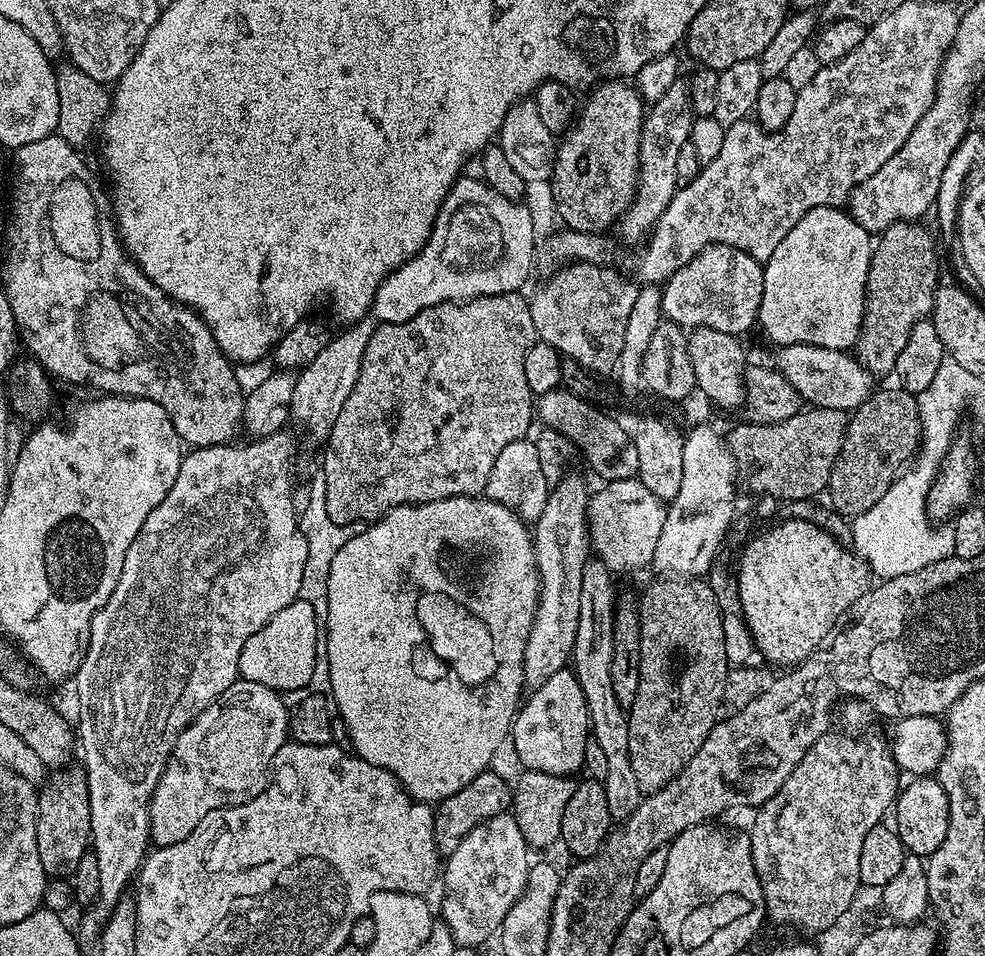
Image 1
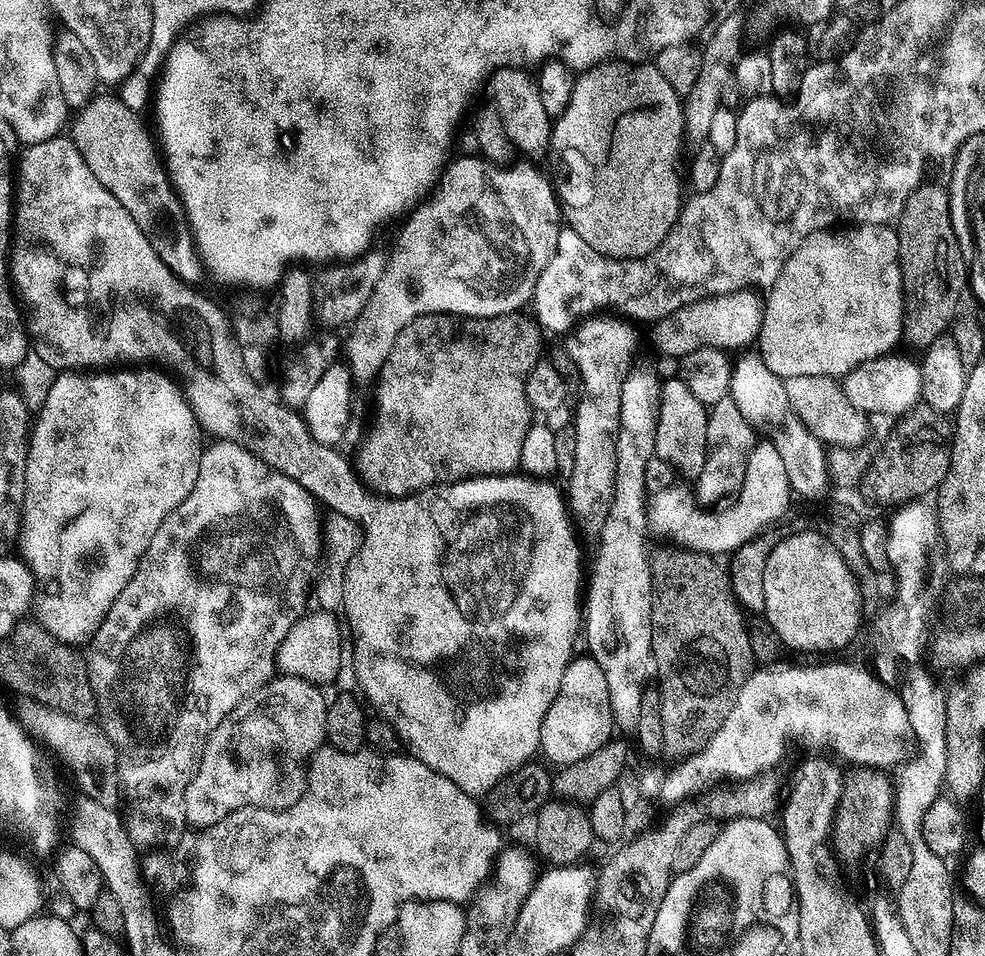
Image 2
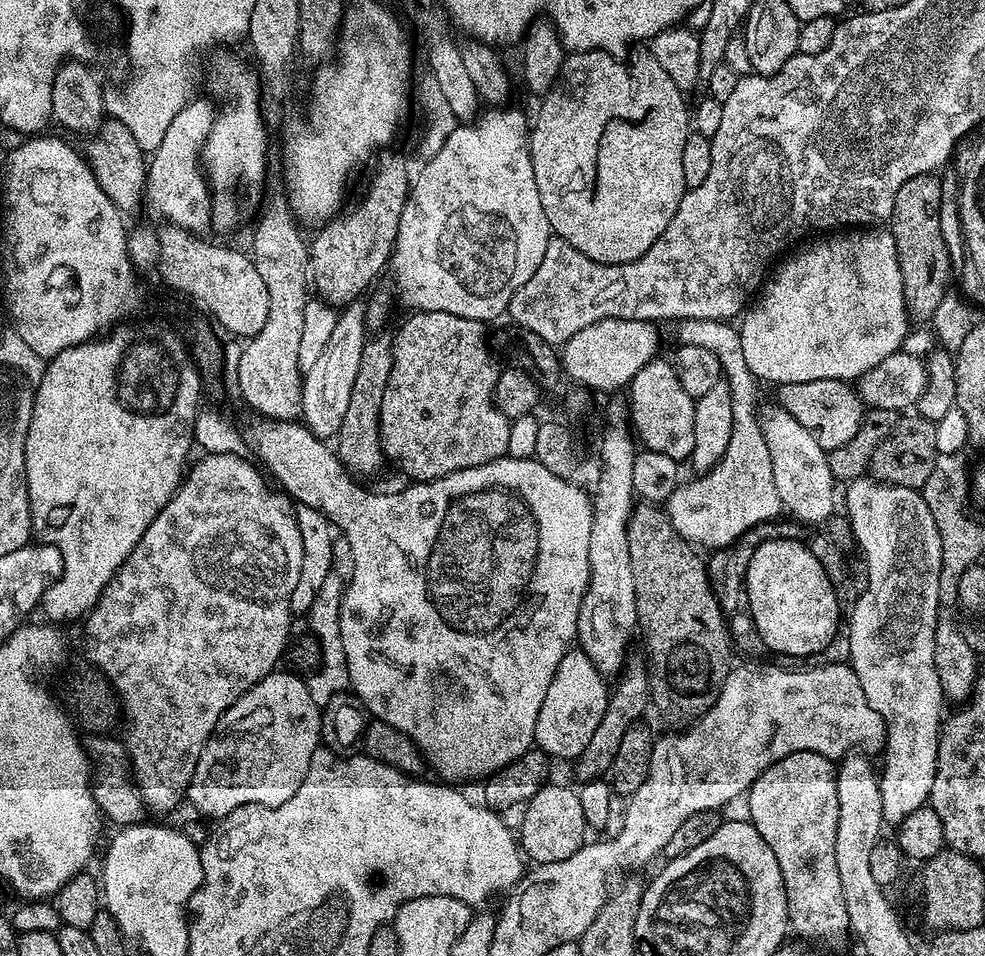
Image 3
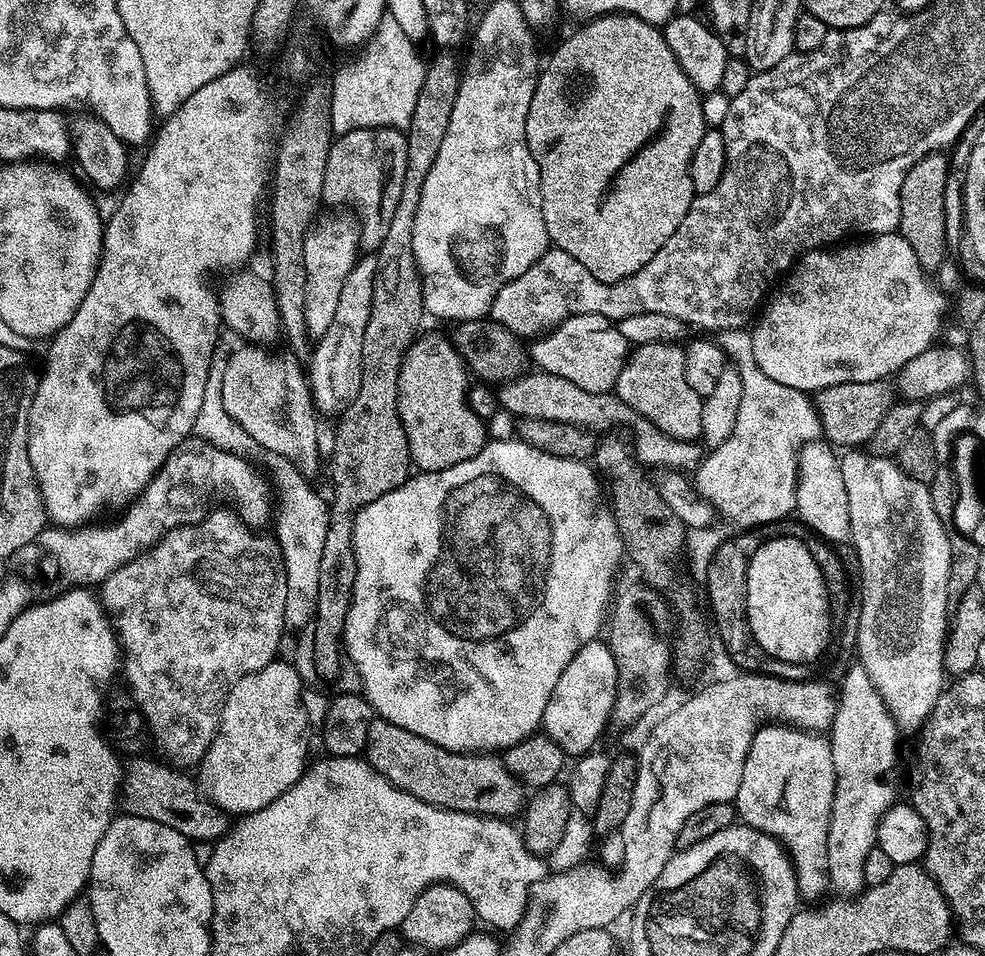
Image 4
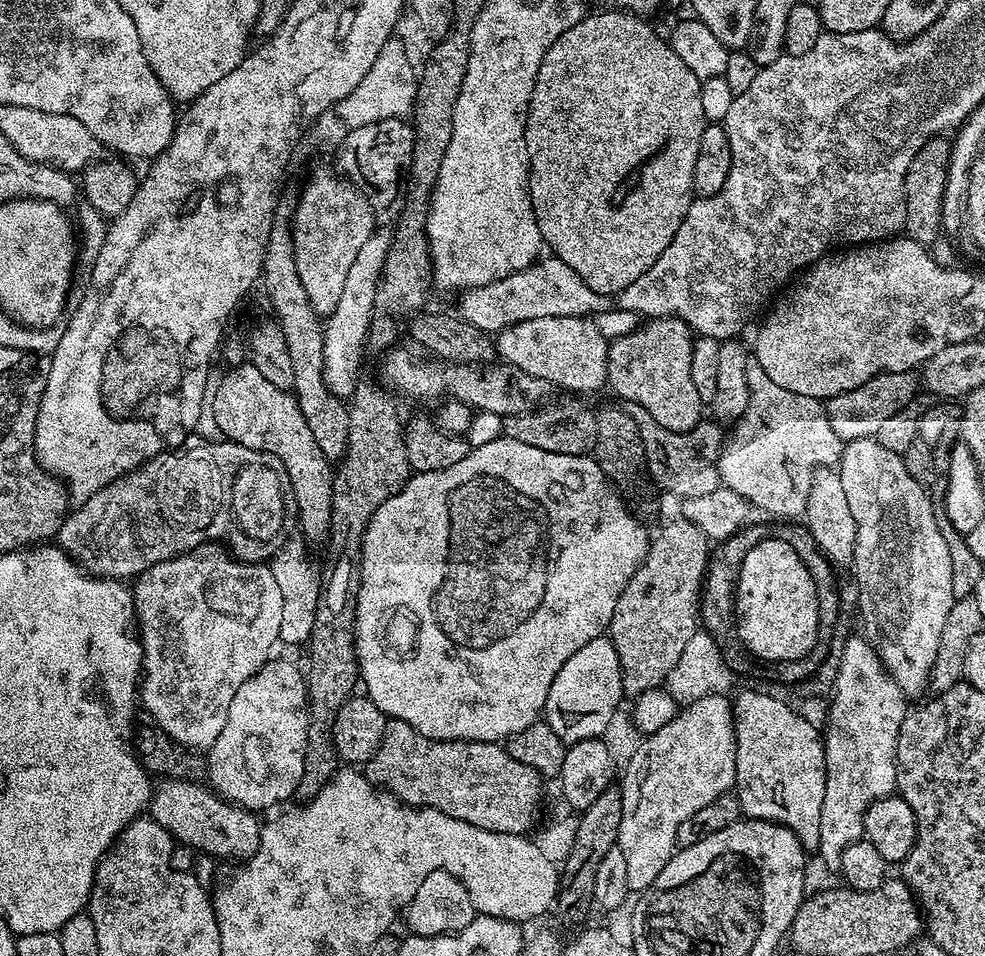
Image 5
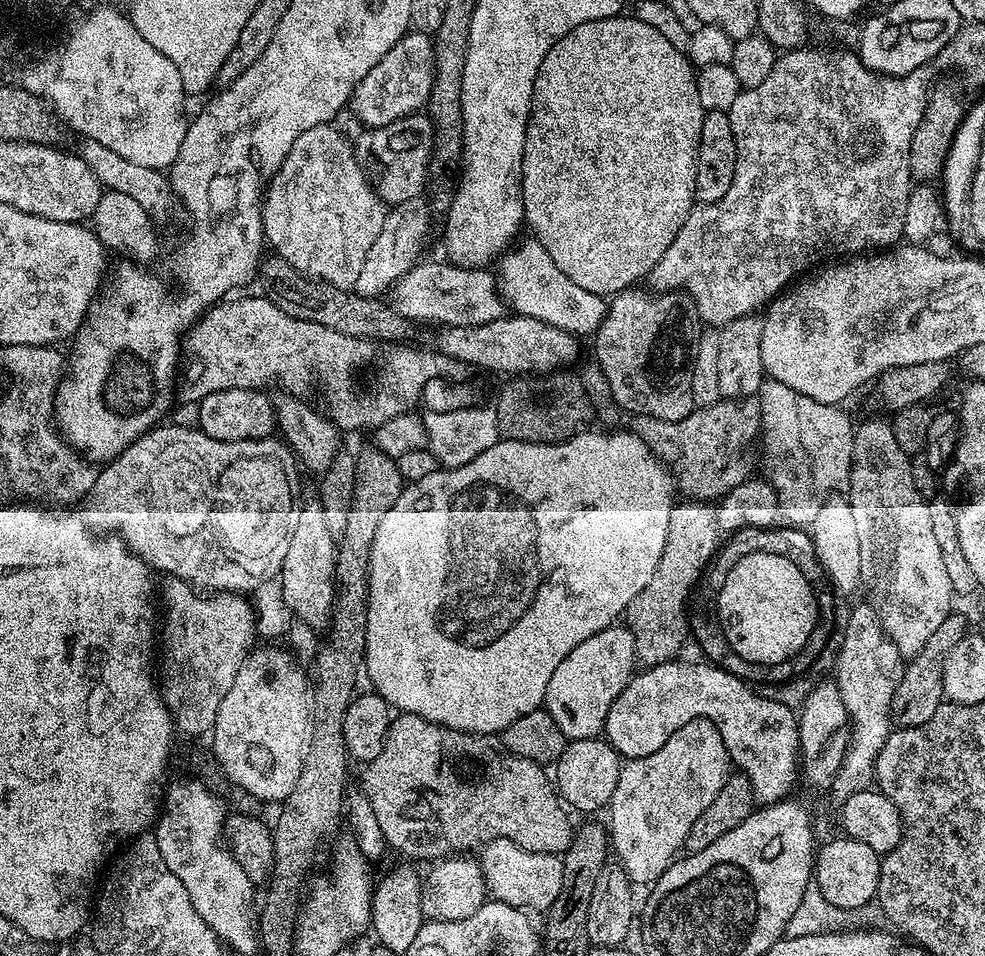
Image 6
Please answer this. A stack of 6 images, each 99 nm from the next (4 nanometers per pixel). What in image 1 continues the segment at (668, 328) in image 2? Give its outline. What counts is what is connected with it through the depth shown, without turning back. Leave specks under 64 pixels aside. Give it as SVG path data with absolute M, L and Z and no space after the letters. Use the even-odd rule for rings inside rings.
M710 244L680 267L662 285L663 319L685 330L710 327L739 337L757 323L764 269L748 252L725 244Z

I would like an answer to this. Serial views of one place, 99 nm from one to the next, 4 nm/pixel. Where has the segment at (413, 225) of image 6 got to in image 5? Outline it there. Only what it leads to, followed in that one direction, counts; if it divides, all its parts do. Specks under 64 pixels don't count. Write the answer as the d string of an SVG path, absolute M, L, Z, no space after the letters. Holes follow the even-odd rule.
M386 228L377 229L358 250L349 273L346 274L345 285L342 286L341 297L334 310L325 319L323 336L323 377L326 386L340 399L349 399L359 383L362 354L366 352L369 322L372 320L374 297L377 293L378 280L381 278L382 266L385 265L386 252L392 241L391 231Z

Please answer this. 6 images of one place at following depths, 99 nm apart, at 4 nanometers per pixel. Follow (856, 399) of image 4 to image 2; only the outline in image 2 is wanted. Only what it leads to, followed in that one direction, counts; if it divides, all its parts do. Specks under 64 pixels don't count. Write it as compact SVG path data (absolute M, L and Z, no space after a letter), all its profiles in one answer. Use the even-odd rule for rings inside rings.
M799 376L784 381L791 411L825 446L833 449L854 449L869 443L869 417L846 400L841 387L831 388L828 383L823 376Z

